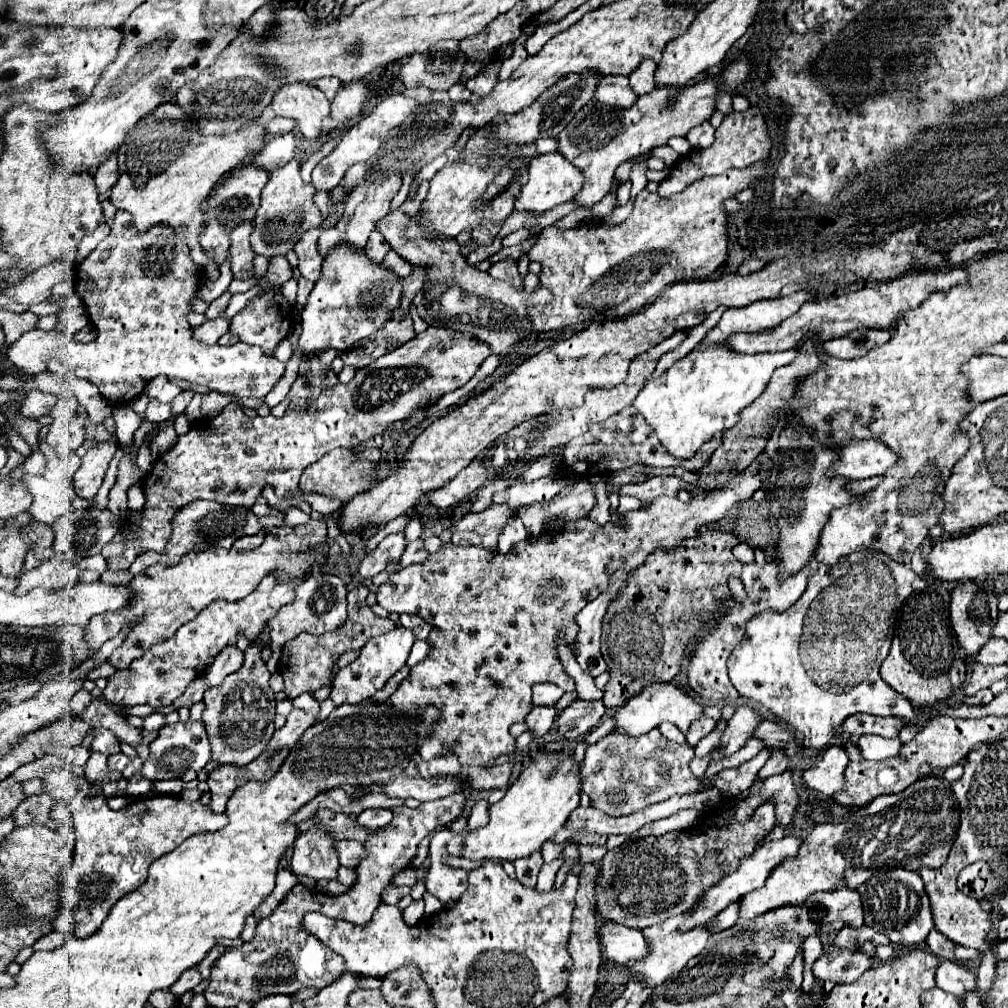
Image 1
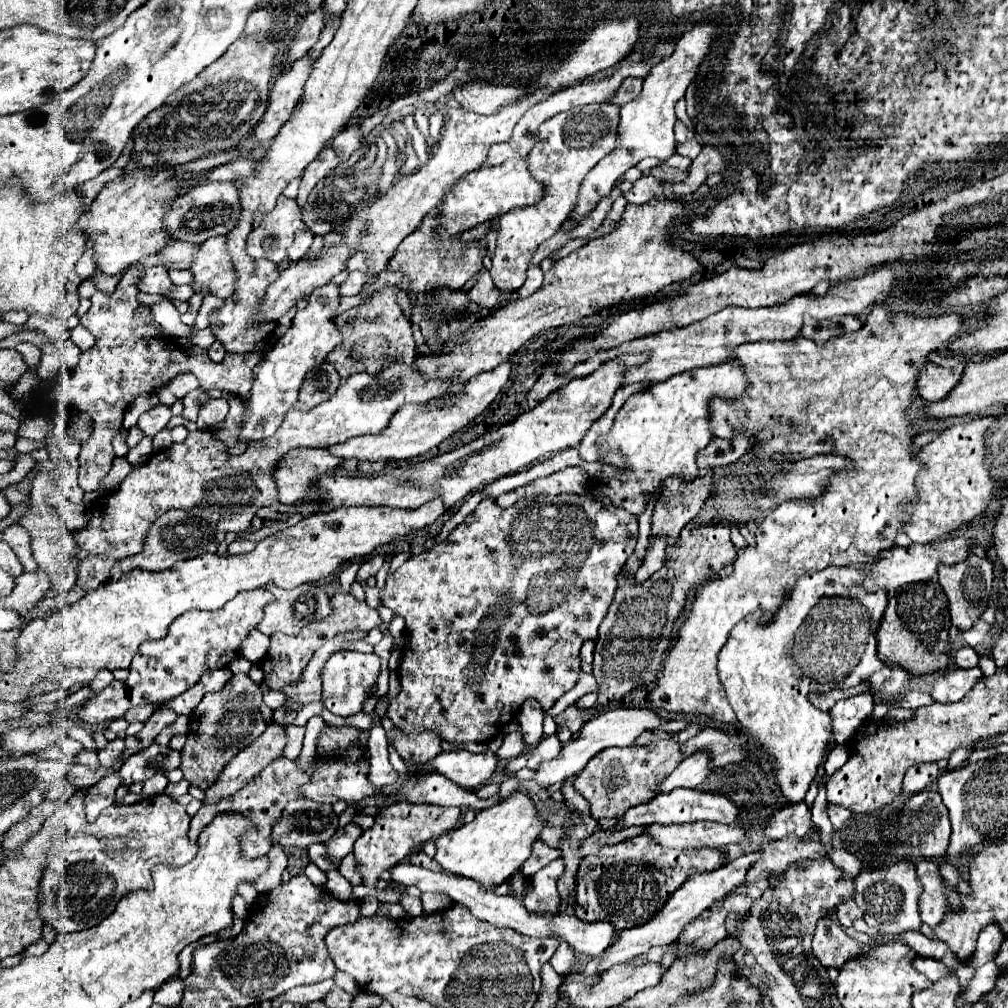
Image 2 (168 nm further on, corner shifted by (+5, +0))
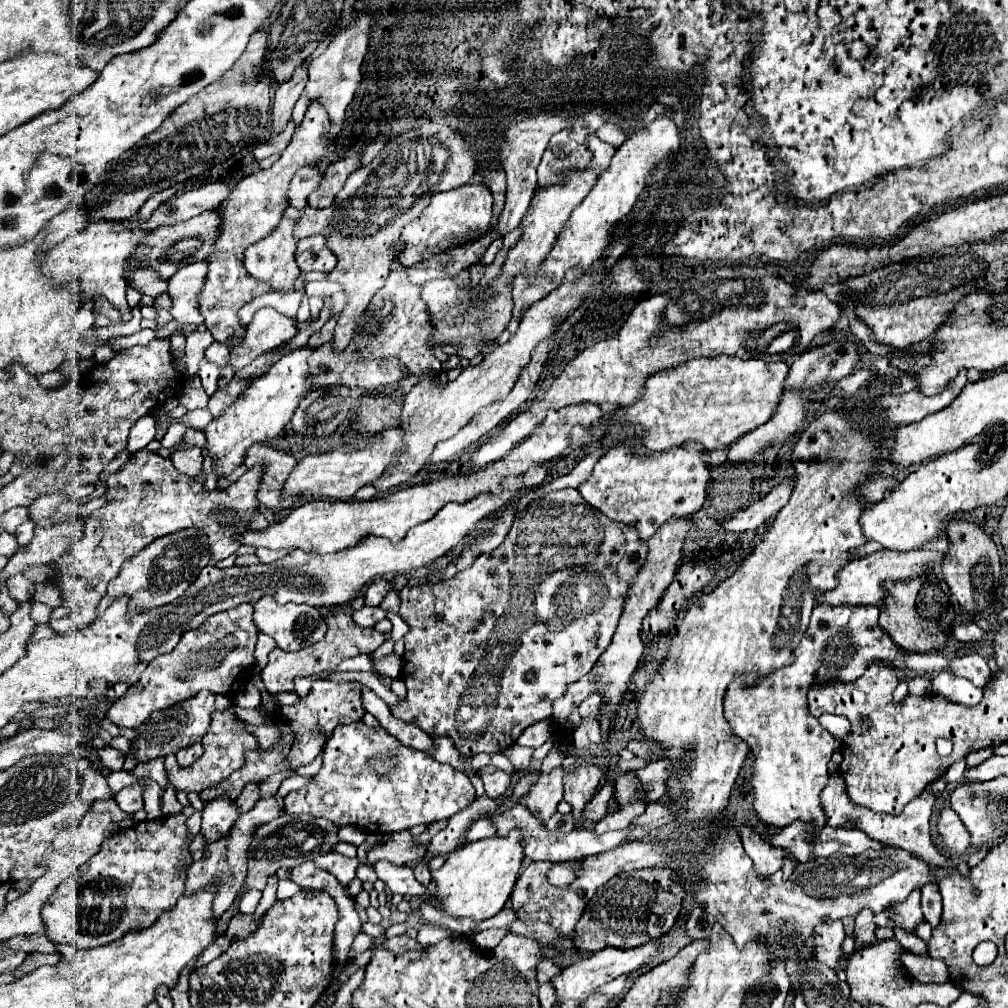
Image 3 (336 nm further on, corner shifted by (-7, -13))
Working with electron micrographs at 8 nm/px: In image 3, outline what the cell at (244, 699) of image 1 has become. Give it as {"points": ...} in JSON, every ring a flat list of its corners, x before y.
{"points":[[230,707,228,711,220,711,220,713,212,715,210,729,206,731,206,735,202,739,204,753,200,759,196,759,188,767,178,767,172,757,166,761,166,775,176,791,186,791,186,793,196,791,198,793,204,787,210,787,212,783,220,783,220,779,226,779,232,771,236,771,244,765,244,751,258,747,258,741,246,731,246,725,236,721,234,709,236,707]]}

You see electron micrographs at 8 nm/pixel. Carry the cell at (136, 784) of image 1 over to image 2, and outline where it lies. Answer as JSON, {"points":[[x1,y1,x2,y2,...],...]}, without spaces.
{"points":[[108,774,98,784,90,786,88,798,86,798,86,818,96,820,96,816,116,800,116,790,122,784,122,778,118,774]]}

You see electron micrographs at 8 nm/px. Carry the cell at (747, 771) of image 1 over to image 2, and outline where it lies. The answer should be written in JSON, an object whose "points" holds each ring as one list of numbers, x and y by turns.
{"points":[[658,740,646,746,634,744,628,748,608,748,584,766,574,780,574,788,590,802,592,818,620,818,632,806,656,798,660,784,674,772,674,768,678,768,682,760,682,742,676,740]]}

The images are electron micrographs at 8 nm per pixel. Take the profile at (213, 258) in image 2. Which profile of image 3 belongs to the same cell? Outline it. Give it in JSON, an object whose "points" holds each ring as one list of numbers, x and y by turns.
{"points":[[200,261,200,263,190,263,180,267,168,279,168,295,172,299,170,315,180,325,184,323,202,325,204,319,200,319,200,311,196,311,196,295,200,293,200,287,204,287,206,273,208,267,204,267,204,261]]}

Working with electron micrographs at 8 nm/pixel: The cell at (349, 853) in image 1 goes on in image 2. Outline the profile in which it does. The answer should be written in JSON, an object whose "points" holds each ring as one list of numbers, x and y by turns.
{"points":[[312,844,312,846,308,846,308,856,310,856,310,862,316,864,318,868,320,868,322,862,328,862,328,866,334,868,332,860,326,856,326,846,324,844]]}

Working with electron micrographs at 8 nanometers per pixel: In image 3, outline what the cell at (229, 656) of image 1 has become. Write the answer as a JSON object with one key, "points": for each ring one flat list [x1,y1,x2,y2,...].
{"points":[[200,691,200,695,184,701,184,703,176,703,168,709,154,711,148,721,144,721,144,725,136,727,136,739,130,741,130,753,138,759,138,763,146,763,150,759,156,757,168,757,168,755,176,755,180,749,190,747,192,743,200,743,204,733,208,731,208,723,210,723,210,715,214,711,224,711,228,709,230,697,228,695,216,695,210,691]]}

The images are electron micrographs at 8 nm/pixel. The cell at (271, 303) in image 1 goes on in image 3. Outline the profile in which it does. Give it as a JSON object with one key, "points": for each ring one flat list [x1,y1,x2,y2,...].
{"points":[[320,103,310,105,302,125,294,133,282,157,270,169,252,173,242,181,238,181,232,187,230,195,216,207,218,215,222,217,222,225,220,225,220,235,212,245,212,253,206,257,208,275,206,275,204,289,200,291,200,297,198,297,204,325,214,335,216,341,230,339,230,343,236,345,244,335,244,327,240,327,238,323,238,311,254,297,272,291,266,281,257,280,248,275,242,265,242,253,248,245,268,235,282,219,282,211,288,207,284,193,290,187,292,175,304,165,316,165,318,159,326,153,326,149,334,143,326,139,324,135,326,131,328,131,328,113,324,111,324,107,320,107]]}

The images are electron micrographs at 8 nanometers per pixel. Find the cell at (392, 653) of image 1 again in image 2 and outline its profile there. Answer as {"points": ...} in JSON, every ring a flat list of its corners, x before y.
{"points":[[348,650,334,652,322,670,324,706,338,716,352,716,352,714,362,712,362,704,368,700,368,692,376,684,378,676,380,676,380,656,378,654,374,652,362,654,362,652,348,652]]}

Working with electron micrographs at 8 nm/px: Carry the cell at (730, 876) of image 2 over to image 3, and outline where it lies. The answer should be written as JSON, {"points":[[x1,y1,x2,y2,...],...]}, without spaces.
{"points":[[656,939,656,943,646,943,644,947,634,947,634,949,628,949,628,951,620,951,616,947,608,947,604,951,592,953,592,957,582,957,578,961,574,961,566,969,562,969,560,975,556,975,556,977,550,979,552,985,554,985,554,991,556,991,556,1003,562,1005,566,1001,584,1001,588,995,594,993,596,987,600,987,604,983,610,983,612,979,616,979,620,975,626,975,626,973,636,971,638,967,642,967,648,957,652,957,652,955,658,953,658,949,662,949,660,939]]}

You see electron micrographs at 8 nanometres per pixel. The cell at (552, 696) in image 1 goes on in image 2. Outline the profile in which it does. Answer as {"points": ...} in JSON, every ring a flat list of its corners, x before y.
{"points":[[528,698,528,702,524,702,520,708,520,726,522,726,524,740,530,746,536,746,542,740,542,734,544,734,542,722,544,722,544,710,540,702]]}

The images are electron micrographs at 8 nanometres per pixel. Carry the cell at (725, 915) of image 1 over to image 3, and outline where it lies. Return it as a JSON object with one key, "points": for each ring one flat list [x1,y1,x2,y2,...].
{"points":[[618,977,618,979,614,979,612,983,608,983,608,985,604,985,604,987,598,987,596,993,604,993,604,995,608,995,608,997,616,997,616,995,624,989,626,979,628,979,628,977]]}

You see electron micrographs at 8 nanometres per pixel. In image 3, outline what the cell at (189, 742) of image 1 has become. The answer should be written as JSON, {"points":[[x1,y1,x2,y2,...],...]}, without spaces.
{"points":[[142,779,140,783,136,785,130,785,130,787,124,787,122,791,118,791,114,795,114,801,118,803,118,807,124,811,124,813,130,813,134,815,136,811,142,809,142,789,144,789,144,783,148,779]]}

